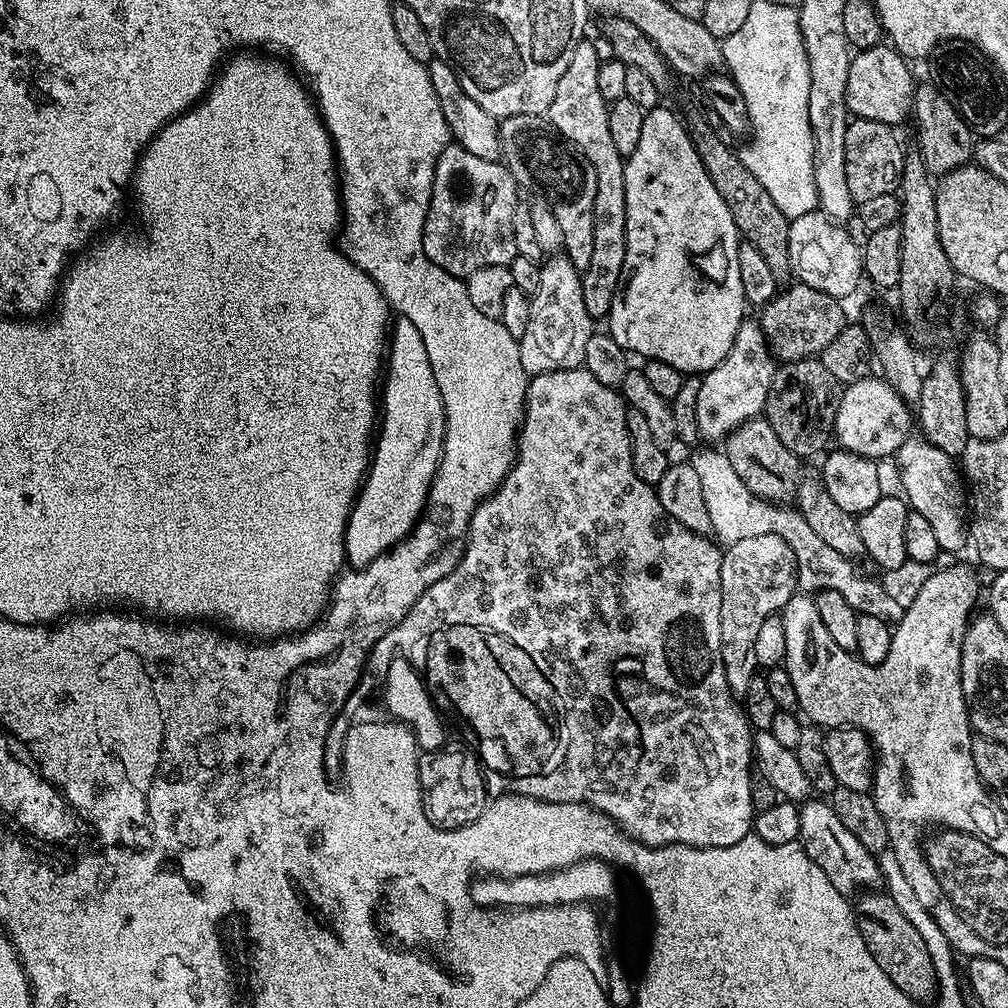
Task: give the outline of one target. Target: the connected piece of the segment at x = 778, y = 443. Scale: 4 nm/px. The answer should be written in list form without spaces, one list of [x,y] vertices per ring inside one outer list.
[[[757,418],[740,424],[726,437],[727,444],[726,454],[730,458],[730,466],[734,466],[738,478],[746,482],[752,493],[771,504],[781,506],[795,501],[802,475],[802,460],[790,450],[786,450],[786,446],[782,446],[782,438],[774,434],[774,426],[770,426],[768,419]]]

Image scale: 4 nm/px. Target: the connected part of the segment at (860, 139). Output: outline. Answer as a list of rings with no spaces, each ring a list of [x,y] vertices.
[[[856,118],[849,123],[848,129],[846,130],[846,186],[850,186],[850,194],[857,205],[865,204],[866,202],[870,202],[870,198],[878,198],[881,194],[890,194],[891,192],[896,192],[897,189],[899,189],[902,170],[904,169],[904,153],[906,148],[905,145],[900,145],[899,138],[892,132],[895,132],[893,125],[874,122],[873,120],[862,120]]]

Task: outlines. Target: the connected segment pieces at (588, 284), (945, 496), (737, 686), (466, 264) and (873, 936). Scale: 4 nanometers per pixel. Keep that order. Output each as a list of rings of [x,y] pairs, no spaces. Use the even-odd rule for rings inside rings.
[[[585,38],[574,46],[574,58],[570,58],[570,66],[566,66],[566,74],[558,78],[558,90],[554,90],[554,102],[550,102],[546,119],[561,136],[565,136],[573,146],[594,166],[594,178],[598,178],[598,194],[594,194],[594,251],[590,258],[590,266],[582,273],[582,302],[586,302],[586,310],[593,321],[600,322],[607,317],[610,306],[614,302],[614,294],[621,287],[626,262],[626,170],[625,156],[618,154],[610,135],[608,121],[609,101],[602,98],[598,91],[598,66],[601,60],[594,54],[591,39]]]
[[[910,436],[896,452],[894,460],[898,462],[905,501],[933,527],[940,550],[947,554],[962,549],[965,544],[967,546],[968,494],[955,459],[923,437]]]
[[[758,534],[754,538],[742,538],[742,542],[734,542],[727,545],[723,549],[724,557],[722,558],[722,618],[720,619],[720,653],[722,654],[722,662],[724,663],[724,673],[726,674],[726,682],[731,695],[737,698],[743,698],[746,694],[746,686],[750,686],[750,678],[754,678],[758,674],[758,665],[754,658],[754,638],[758,635],[758,630],[762,626],[762,622],[767,616],[777,615],[785,606],[786,602],[790,602],[792,596],[797,595],[798,585],[796,582],[796,573],[798,571],[798,557],[796,551],[788,545],[784,539],[778,534]]]
[[[449,143],[436,163],[434,182],[430,194],[430,206],[424,223],[422,246],[426,250],[426,258],[434,262],[451,276],[467,278],[474,270],[482,270],[482,266],[511,265],[516,255],[514,246],[514,210],[518,203],[516,197],[516,180],[513,169],[505,166],[500,160],[486,162],[486,158],[477,158],[470,150],[462,150],[458,143]]]
[[[868,890],[857,895],[854,900],[856,925],[866,942],[866,950],[874,954],[874,962],[912,1000],[931,1001],[938,992],[938,977],[930,954],[926,950],[923,931],[900,909],[900,904],[892,896],[881,890]]]

